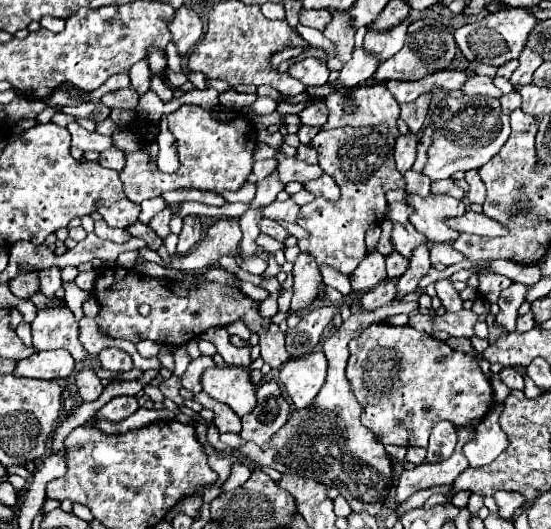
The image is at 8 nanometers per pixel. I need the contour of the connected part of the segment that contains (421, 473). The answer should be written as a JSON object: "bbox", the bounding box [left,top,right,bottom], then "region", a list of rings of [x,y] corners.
{"bbox":[397,427,475,503],"region":[[[455,427],[455,429],[457,429],[457,447],[449,459],[439,463],[421,463],[411,471],[403,471],[397,485],[397,503],[403,503],[419,489],[453,483],[469,467],[463,455],[463,445],[475,437],[473,427]]]}

